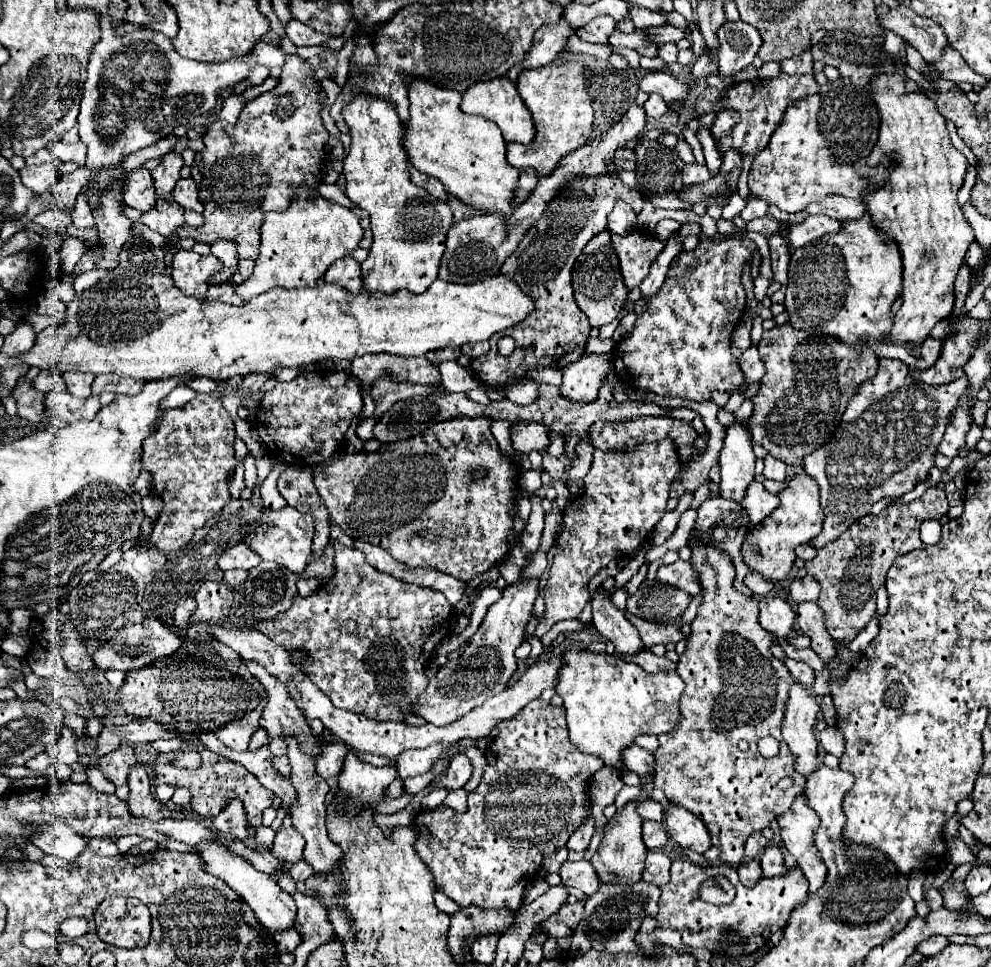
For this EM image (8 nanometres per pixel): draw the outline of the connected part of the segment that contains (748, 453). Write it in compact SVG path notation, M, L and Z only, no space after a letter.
M736 423L732 427L726 429L726 437L724 437L724 447L720 451L720 495L724 495L726 499L730 501L742 501L744 499L744 493L748 489L748 485L754 481L754 459L756 455L752 453L752 435L750 431Z

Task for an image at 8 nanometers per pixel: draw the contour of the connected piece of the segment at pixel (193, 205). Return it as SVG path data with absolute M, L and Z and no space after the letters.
M192 177L188 179L178 179L176 183L176 189L172 189L172 199L182 205L184 209L190 209L190 211L196 211L196 213L202 213L202 203L198 201L198 185Z

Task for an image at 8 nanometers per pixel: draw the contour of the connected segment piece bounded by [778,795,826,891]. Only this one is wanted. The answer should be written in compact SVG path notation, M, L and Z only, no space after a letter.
M804 795L796 799L788 813L778 817L784 847L790 855L796 857L798 867L802 867L810 883L810 891L816 891L826 881L826 867L820 859L820 853L814 847L814 833L818 825L820 819L812 809L808 809Z

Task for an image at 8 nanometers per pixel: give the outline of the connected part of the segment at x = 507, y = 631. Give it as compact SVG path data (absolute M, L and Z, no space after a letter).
M520 577L502 591L500 601L488 607L478 631L466 643L464 653L456 661L448 661L438 669L436 677L428 681L424 693L416 697L412 713L432 725L448 725L462 715L482 705L488 697L506 689L508 679L516 671L516 647L524 641L526 625L532 617L532 607L538 597L538 579Z

